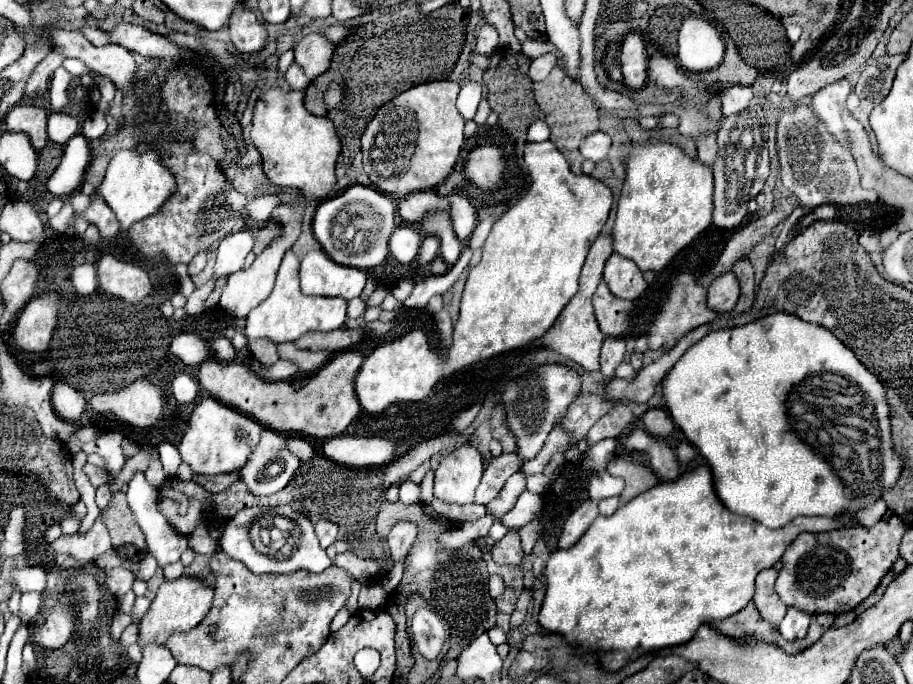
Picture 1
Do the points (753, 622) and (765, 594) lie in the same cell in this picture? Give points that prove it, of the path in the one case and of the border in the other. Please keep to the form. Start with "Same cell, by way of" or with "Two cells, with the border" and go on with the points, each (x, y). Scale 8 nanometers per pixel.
Two cells, with the border (753, 601), (758, 612), (760, 612), (760, 616), (763, 616), (764, 620), (767, 620), (770, 624), (775, 624), (778, 627)

